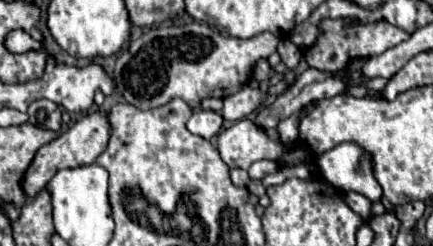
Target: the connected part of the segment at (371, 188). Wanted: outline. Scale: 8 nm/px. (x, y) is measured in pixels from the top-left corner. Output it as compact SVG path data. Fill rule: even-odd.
M340 143L318 159L318 169L326 181L340 191L360 193L370 201L380 201L382 189L372 173L372 157L360 145Z

